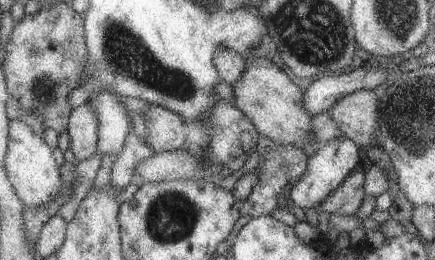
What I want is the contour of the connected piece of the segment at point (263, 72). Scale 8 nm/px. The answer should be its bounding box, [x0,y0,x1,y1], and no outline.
[232,58,316,154]

